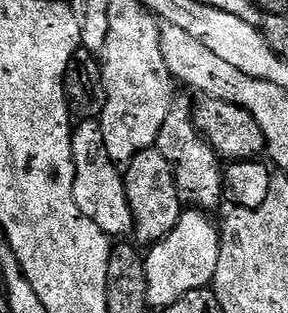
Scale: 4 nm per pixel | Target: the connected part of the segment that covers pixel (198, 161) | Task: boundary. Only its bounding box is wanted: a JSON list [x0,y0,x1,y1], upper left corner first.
[154,100,226,211]

